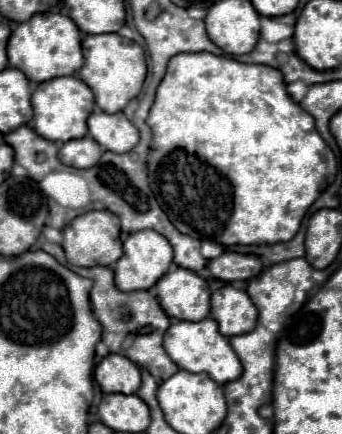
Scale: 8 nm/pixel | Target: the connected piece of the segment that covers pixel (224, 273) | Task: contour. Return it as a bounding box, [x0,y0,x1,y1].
[207,252,263,282]

